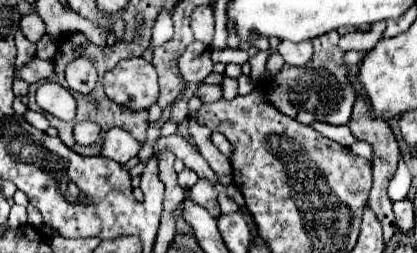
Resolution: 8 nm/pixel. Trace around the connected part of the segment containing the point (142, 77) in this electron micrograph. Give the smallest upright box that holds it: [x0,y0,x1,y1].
[103,57,159,109]

